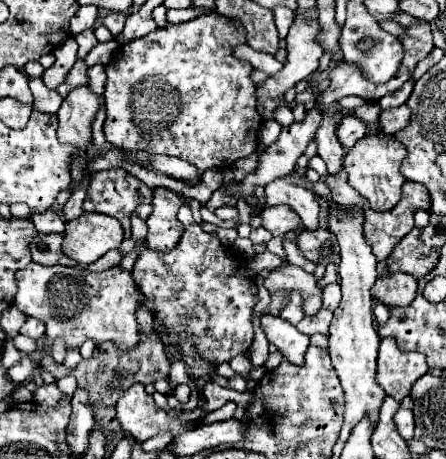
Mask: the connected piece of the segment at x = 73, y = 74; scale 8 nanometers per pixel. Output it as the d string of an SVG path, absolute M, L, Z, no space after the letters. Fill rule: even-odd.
M76 59L74 67L68 71L68 75L66 75L64 83L62 83L62 85L58 85L58 89L56 89L56 91L58 91L62 97L66 97L66 93L70 93L70 89L74 89L74 87L78 87L78 85L88 83L86 69L88 69L88 65L84 63L84 59Z

